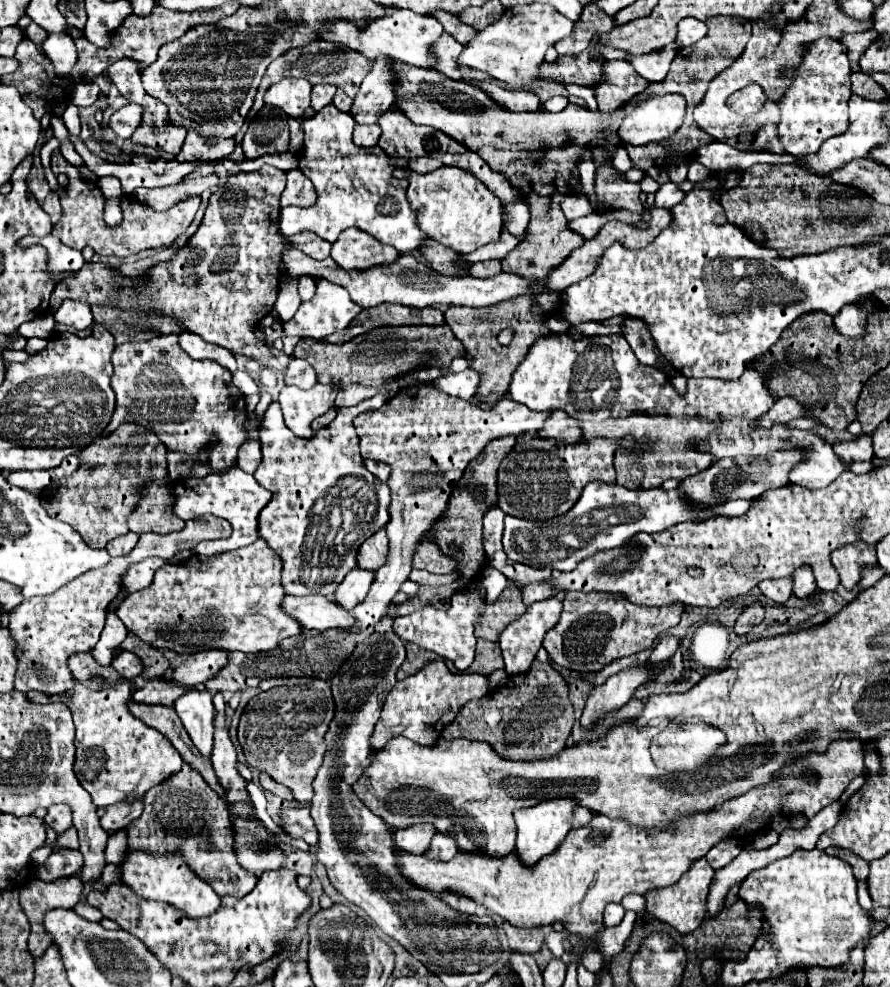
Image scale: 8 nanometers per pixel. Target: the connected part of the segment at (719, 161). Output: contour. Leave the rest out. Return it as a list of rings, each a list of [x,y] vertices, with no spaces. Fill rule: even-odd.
[[[711,141],[697,151],[697,161],[705,165],[709,171],[717,171],[723,167],[745,167],[749,169],[755,163],[792,164],[801,166],[799,160],[790,154],[775,155],[765,152],[741,152],[729,145]]]

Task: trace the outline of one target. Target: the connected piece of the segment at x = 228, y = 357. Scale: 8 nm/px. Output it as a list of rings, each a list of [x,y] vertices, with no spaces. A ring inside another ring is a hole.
[[[189,331],[181,333],[179,335],[179,345],[185,353],[189,353],[195,359],[213,359],[219,365],[223,365],[225,369],[229,369],[231,373],[237,371],[237,363],[235,363],[235,357],[233,357],[231,351],[227,351],[219,345],[211,345],[195,333],[189,333]]]

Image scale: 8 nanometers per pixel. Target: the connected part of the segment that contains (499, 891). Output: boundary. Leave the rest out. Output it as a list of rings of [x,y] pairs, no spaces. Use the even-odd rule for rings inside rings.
[[[839,739],[825,751],[797,755],[771,783],[725,801],[715,807],[711,815],[693,815],[689,819],[679,819],[675,825],[657,829],[593,815],[589,825],[571,829],[559,849],[553,855],[543,857],[535,867],[519,863],[515,853],[507,857],[457,853],[447,863],[427,859],[425,855],[397,851],[395,857],[403,859],[403,863],[397,865],[399,871],[417,887],[427,889],[433,895],[445,891],[467,895],[521,929],[549,927],[555,921],[561,921],[571,935],[589,939],[605,927],[603,909],[607,903],[621,903],[625,893],[643,895],[651,889],[677,883],[695,859],[705,857],[719,841],[733,839],[741,829],[749,829],[751,819],[769,823],[775,815],[787,817],[789,813],[801,813],[807,819],[815,817],[823,807],[837,801],[849,781],[861,775],[863,769],[863,743],[859,743],[859,739]],[[805,775],[813,775],[815,781],[805,781]]]

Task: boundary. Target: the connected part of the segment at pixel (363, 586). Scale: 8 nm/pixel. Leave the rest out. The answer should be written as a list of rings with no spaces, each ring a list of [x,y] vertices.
[[[353,569],[347,573],[343,583],[339,583],[337,591],[333,593],[333,601],[339,603],[339,607],[345,607],[351,611],[357,603],[361,603],[375,579],[373,571],[363,571],[363,569]]]

